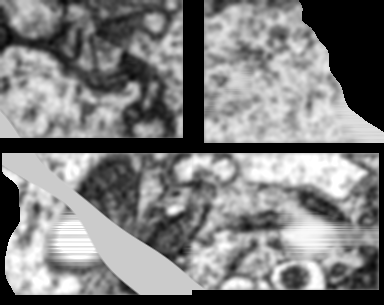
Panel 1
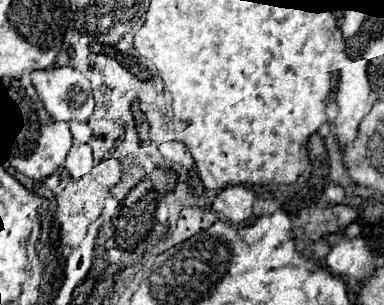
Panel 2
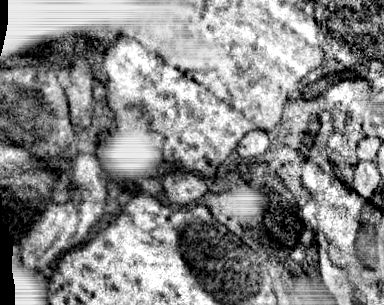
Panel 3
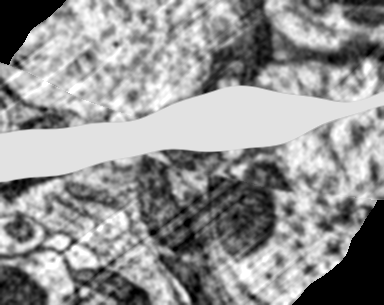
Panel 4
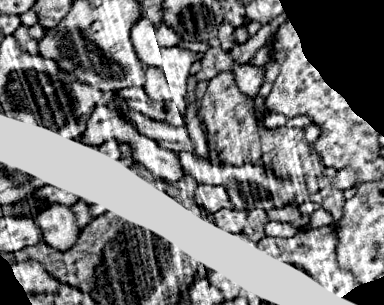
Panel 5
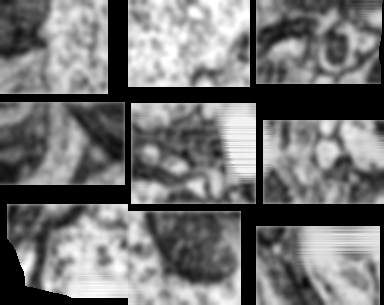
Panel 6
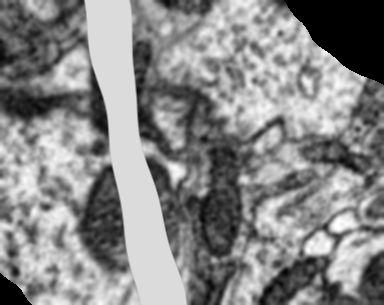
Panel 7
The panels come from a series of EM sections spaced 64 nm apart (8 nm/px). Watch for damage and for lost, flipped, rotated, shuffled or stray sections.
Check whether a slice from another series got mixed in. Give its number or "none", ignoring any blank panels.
5

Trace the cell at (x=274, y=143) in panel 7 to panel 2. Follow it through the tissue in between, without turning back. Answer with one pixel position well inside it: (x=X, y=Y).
(x=175, y=152)

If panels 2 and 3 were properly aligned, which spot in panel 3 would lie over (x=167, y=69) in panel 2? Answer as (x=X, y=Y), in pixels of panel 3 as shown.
(x=292, y=81)

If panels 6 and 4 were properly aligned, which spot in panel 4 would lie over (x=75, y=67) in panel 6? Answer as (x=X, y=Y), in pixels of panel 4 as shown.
(x=191, y=3)

